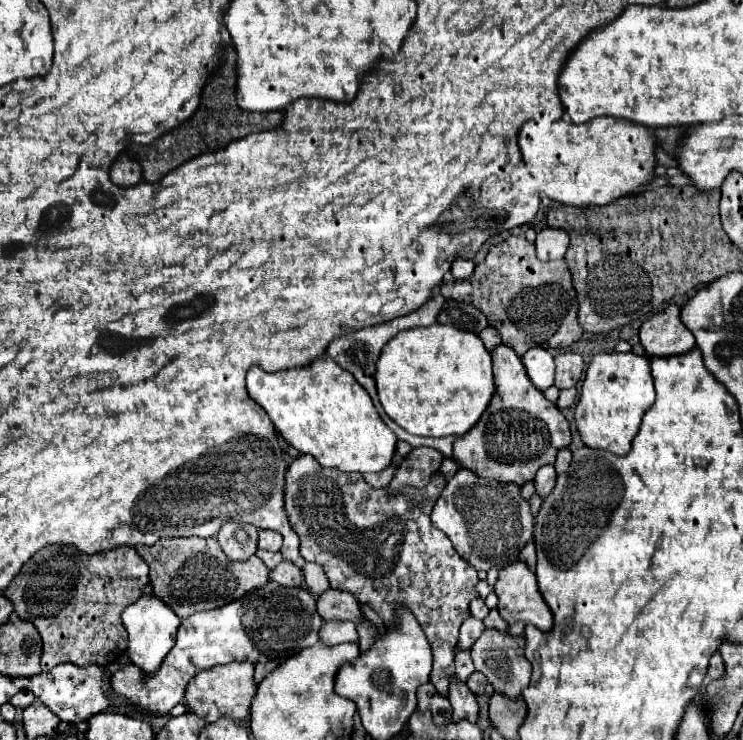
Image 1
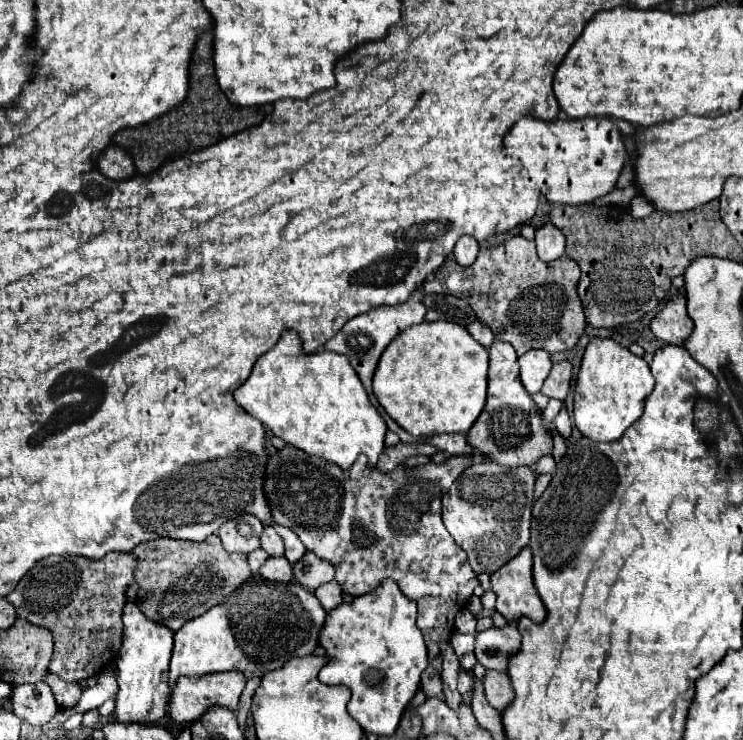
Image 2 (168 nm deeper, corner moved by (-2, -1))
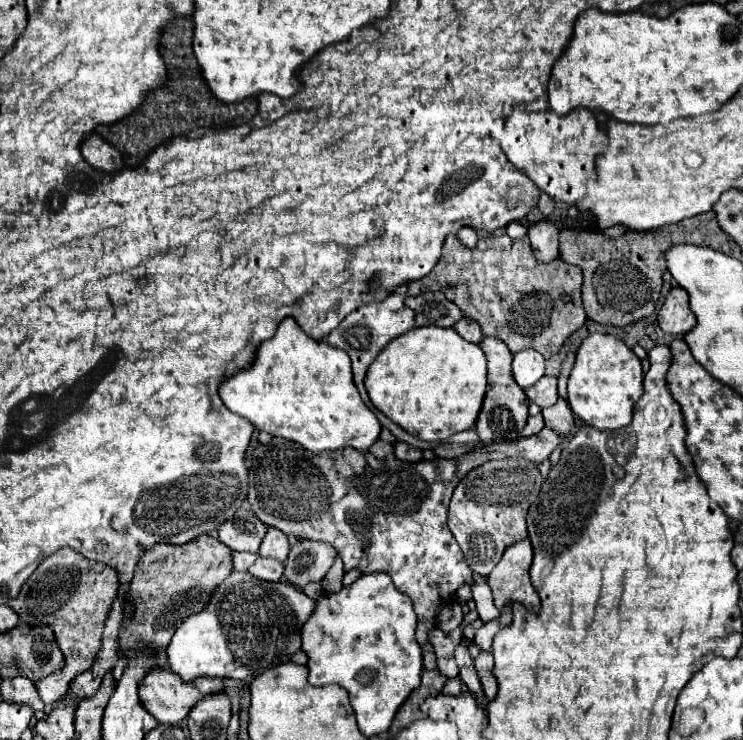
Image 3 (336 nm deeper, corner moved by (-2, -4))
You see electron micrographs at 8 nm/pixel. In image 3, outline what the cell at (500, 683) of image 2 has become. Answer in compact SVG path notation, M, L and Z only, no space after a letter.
M479 652L479 656L475 658L475 670L479 674L485 698L493 700L497 694L497 682L493 678L493 654L491 652Z

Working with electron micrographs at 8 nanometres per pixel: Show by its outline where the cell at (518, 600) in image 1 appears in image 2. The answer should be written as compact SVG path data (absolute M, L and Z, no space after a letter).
M525 547L513 561L505 563L491 575L491 587L497 595L497 611L507 621L529 617L533 623L543 623L547 609L533 585L531 549Z

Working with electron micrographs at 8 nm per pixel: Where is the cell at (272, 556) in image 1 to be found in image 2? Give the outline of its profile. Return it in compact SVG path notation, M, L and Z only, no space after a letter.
M255 549L253 553L249 553L249 565L253 569L253 573L259 571L259 567L269 559L269 555L263 551L263 549Z

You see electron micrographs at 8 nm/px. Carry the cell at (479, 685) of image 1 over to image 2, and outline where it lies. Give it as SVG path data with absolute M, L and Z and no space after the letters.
M461 671L459 673L459 693L463 697L471 697L473 695L473 685L475 685L475 675L471 671Z

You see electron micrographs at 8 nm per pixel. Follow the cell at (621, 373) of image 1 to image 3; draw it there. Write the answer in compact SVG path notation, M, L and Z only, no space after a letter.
M593 332L581 342L567 382L567 402L583 422L599 430L611 430L629 424L633 416L633 404L637 402L637 396L641 396L641 388L641 360L631 348L625 346L623 340L611 334Z

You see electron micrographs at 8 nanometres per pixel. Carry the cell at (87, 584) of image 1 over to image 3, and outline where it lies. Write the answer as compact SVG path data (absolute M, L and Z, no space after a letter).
M63 548L49 556L37 568L37 572L33 572L33 576L21 588L19 596L9 602L23 624L51 626L57 636L57 644L63 650L67 662L65 668L61 672L55 672L53 676L41 678L39 684L35 684L45 706L57 704L67 694L71 680L91 668L99 648L105 616L113 604L113 598L117 596L117 590L119 584L113 568L101 562L87 560L71 548Z

